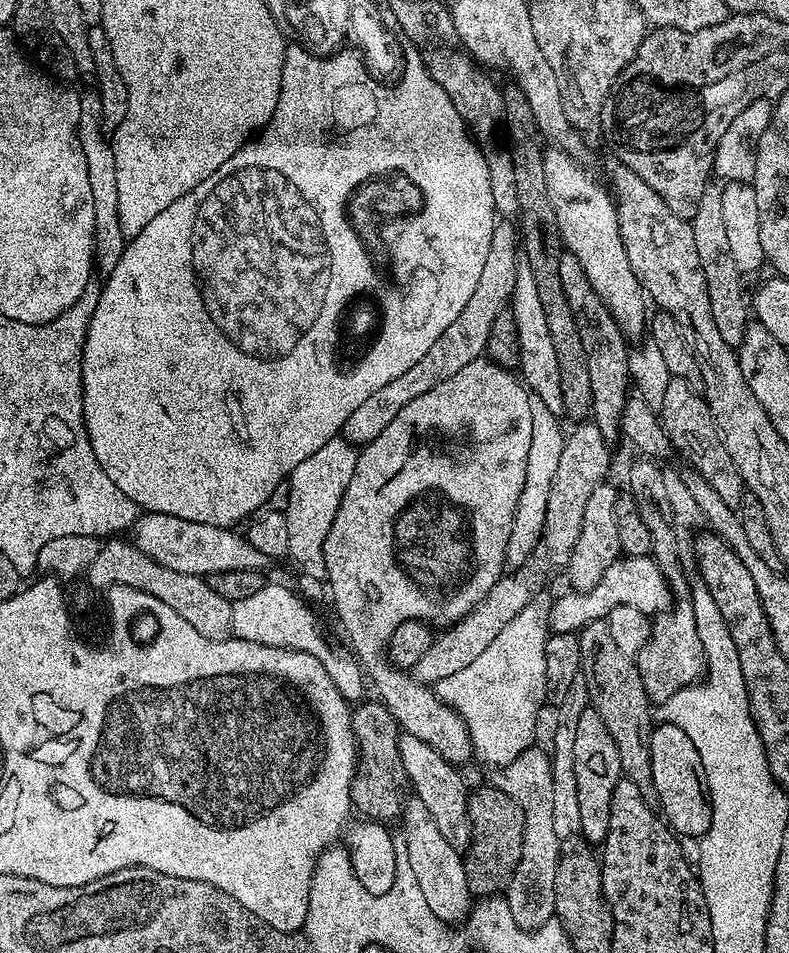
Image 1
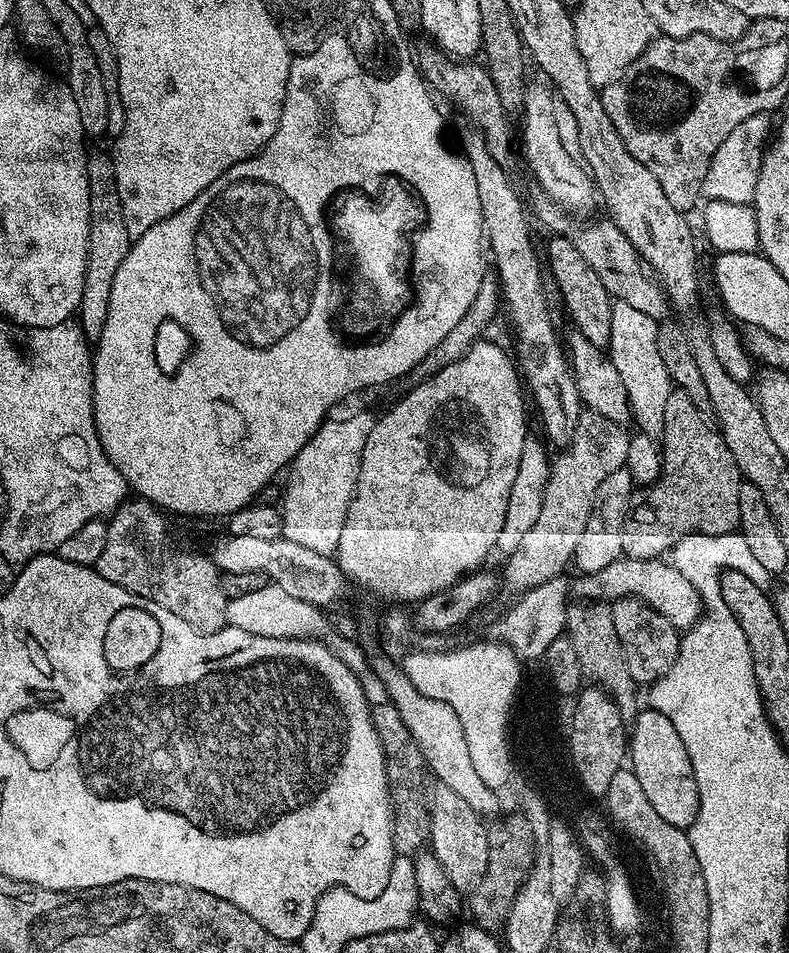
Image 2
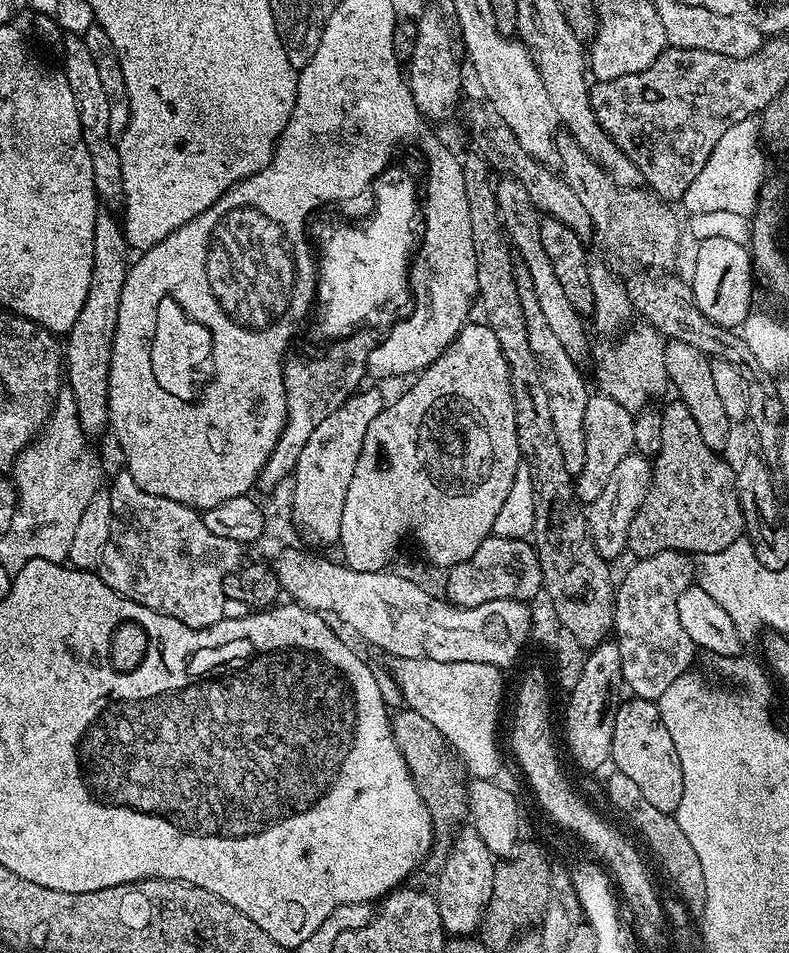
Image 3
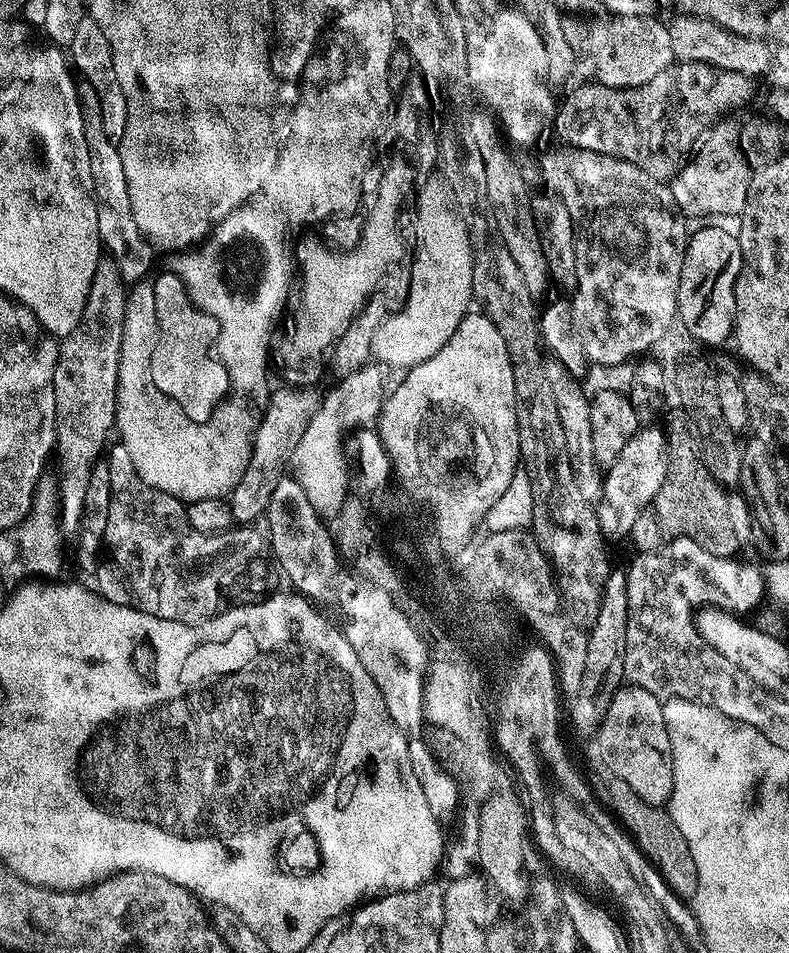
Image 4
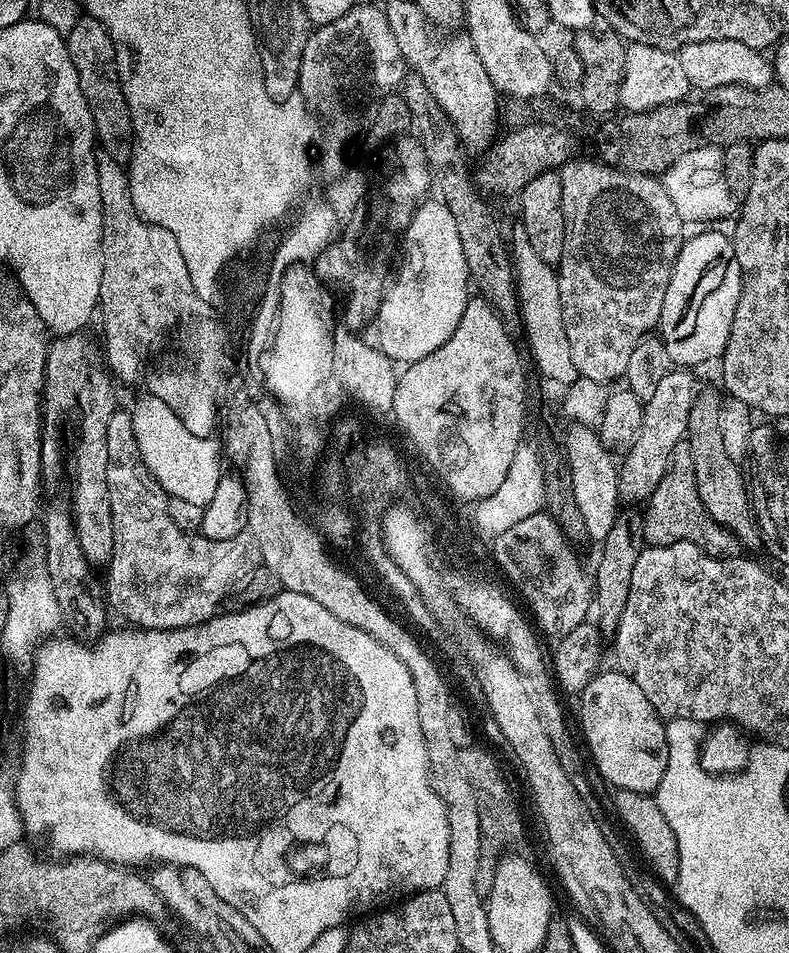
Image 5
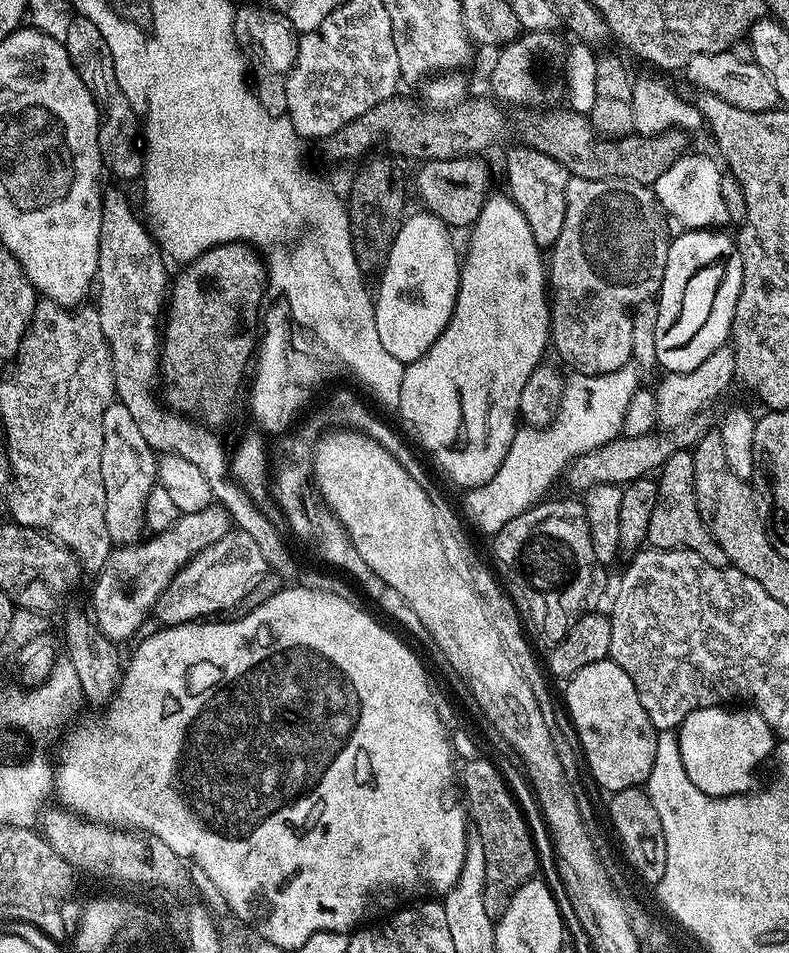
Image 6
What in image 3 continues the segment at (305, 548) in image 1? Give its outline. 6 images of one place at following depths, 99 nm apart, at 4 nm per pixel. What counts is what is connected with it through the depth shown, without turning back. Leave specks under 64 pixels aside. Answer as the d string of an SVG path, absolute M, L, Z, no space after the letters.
M357 392L345 404L338 406L338 410L330 414L330 418L322 421L322 426L318 426L314 434L310 434L306 446L302 446L302 454L298 454L293 494L295 519L299 527L304 532L308 531L320 544L335 545L339 541L346 490L350 486L350 478L354 478L354 466L360 457L366 430L370 430L370 422L378 418L385 403L385 397L380 397L376 392Z

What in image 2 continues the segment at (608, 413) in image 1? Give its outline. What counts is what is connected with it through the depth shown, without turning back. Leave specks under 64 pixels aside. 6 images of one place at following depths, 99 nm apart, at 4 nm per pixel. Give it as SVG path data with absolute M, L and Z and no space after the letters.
M552 236L548 244L548 258L546 254L546 272L551 280L558 286L562 308L568 311L573 320L575 331L582 334L582 338L592 342L594 346L607 349L610 342L610 318L613 299L609 296L606 286L602 286L602 278L594 274L590 262L582 258L582 253L574 247L570 238Z

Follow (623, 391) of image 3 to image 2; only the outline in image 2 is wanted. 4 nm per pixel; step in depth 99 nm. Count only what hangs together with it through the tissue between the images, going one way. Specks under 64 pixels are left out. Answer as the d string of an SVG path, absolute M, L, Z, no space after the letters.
M621 300L613 301L610 318L610 342L608 357L614 362L619 378L626 388L629 411L639 433L661 441L664 432L664 409L666 399L674 387L669 371L663 365L657 344L658 322L648 314Z

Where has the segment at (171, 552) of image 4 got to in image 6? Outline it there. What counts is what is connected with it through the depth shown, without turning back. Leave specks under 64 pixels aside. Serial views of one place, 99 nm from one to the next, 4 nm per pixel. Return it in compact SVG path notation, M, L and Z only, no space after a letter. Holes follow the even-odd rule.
M113 402L106 414L102 414L102 482L106 486L106 530L110 530L113 545L135 544L145 535L144 507L157 480L157 453L146 442L146 438L142 438L142 430L138 430L130 410L126 410L126 406L119 402ZM239 530L227 532L221 540L214 542L214 546L206 546L206 550L188 561L164 587L164 592L156 600L154 616L164 626L190 624L215 617L212 615L223 608L235 609L267 571L269 566L249 534Z

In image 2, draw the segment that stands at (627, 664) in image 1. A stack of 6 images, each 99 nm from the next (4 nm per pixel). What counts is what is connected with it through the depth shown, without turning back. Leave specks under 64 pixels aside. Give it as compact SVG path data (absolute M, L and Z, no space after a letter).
M604 602L576 603L573 603L568 610L566 635L570 638L574 650L578 650L580 668L593 685L603 688L611 696L614 703L620 707L621 716L631 717L638 708L636 705L638 685L634 678L630 678L622 642L618 642L618 630L614 630L612 609Z

